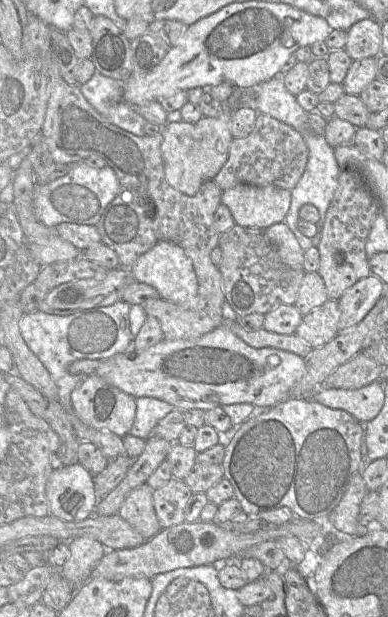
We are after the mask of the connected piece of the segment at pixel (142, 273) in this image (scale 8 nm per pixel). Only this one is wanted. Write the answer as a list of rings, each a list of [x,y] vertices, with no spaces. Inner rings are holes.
[[[158,242],[151,250],[139,257],[128,269],[133,280],[155,288],[164,300],[170,301],[184,309],[197,302],[198,281],[191,259],[184,250],[171,242]]]

